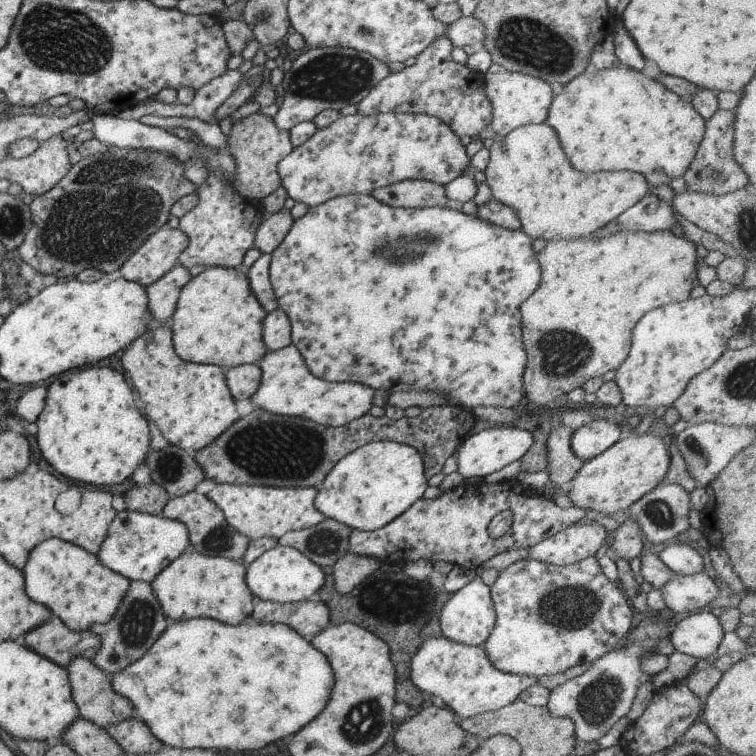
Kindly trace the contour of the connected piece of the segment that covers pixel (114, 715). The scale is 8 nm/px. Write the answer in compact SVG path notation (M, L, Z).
M83 656L73 657L66 668L70 693L77 705L80 717L105 729L121 721L133 718L133 705L124 696L117 694L110 683L110 678L99 670L90 659Z

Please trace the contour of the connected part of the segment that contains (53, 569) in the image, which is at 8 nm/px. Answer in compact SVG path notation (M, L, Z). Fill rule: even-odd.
M47 539L33 547L21 572L29 600L46 606L72 631L87 631L91 625L109 622L129 588L127 578L101 566L95 555L59 539Z

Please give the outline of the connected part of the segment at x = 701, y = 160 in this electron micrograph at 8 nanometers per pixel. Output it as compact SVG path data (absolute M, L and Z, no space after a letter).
M716 110L704 122L704 133L695 156L684 172L684 184L689 191L724 195L742 188L748 188L749 182L743 171L737 166L731 154L734 139L734 118L730 110Z

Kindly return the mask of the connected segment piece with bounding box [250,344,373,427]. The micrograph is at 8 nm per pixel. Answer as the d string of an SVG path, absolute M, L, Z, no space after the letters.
M291 344L265 353L257 362L260 387L250 398L258 409L283 416L298 416L328 427L340 427L367 414L373 389L358 382L327 382L313 376L301 353Z

